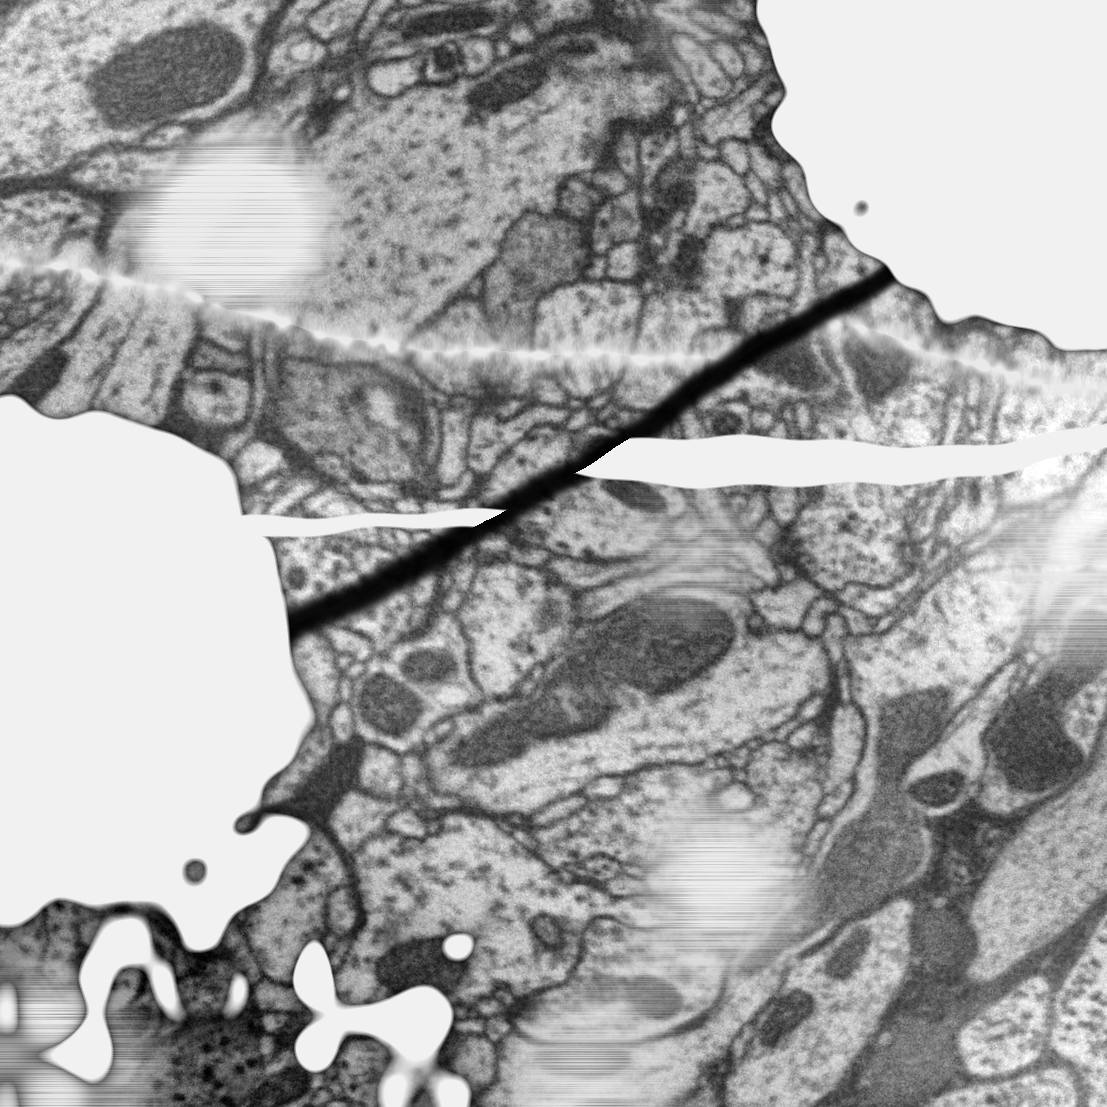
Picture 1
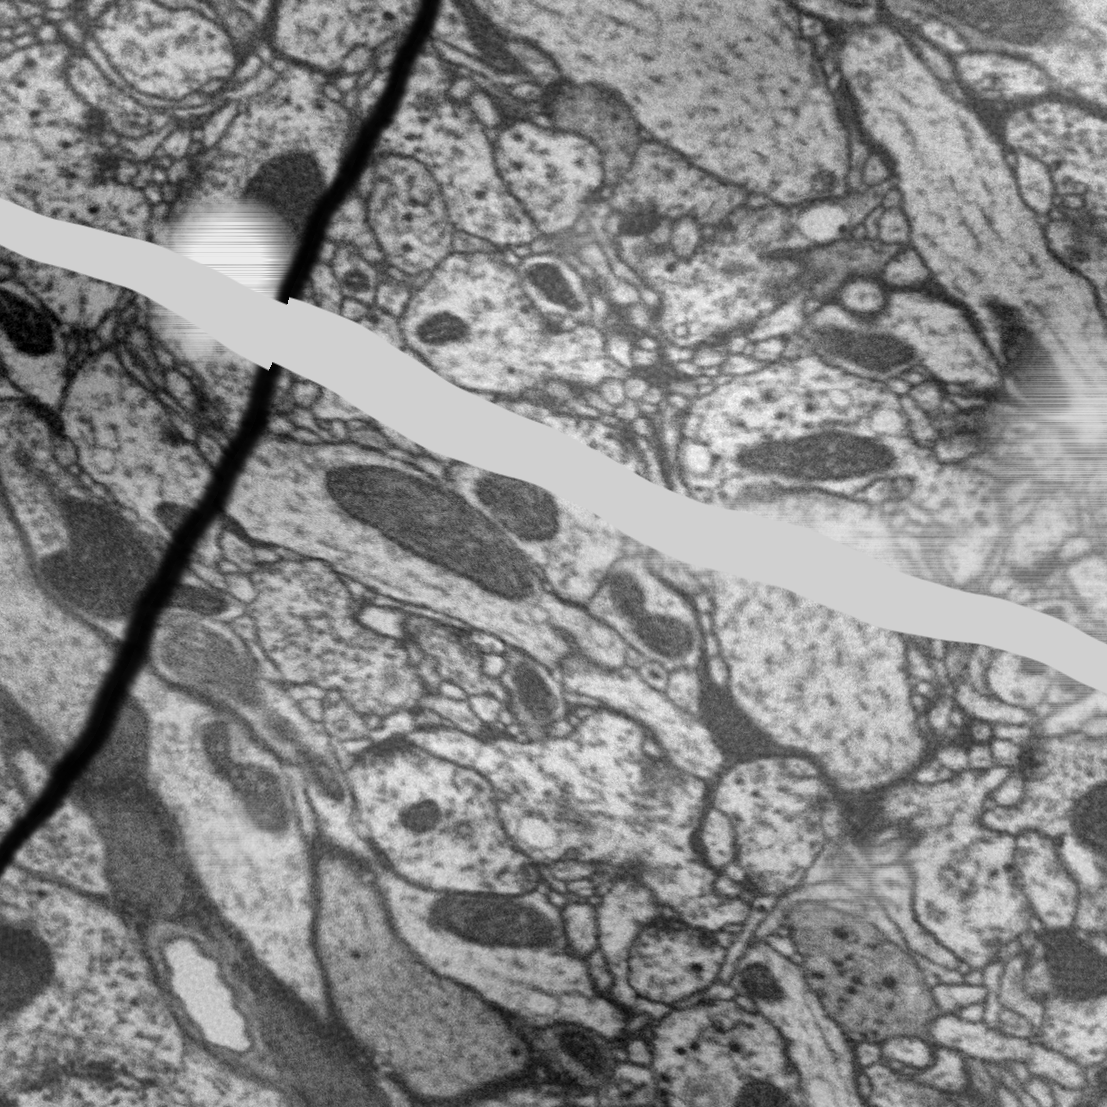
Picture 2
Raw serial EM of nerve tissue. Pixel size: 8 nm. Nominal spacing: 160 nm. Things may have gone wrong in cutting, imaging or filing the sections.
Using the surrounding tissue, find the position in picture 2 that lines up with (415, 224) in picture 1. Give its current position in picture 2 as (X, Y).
(717, 101)

